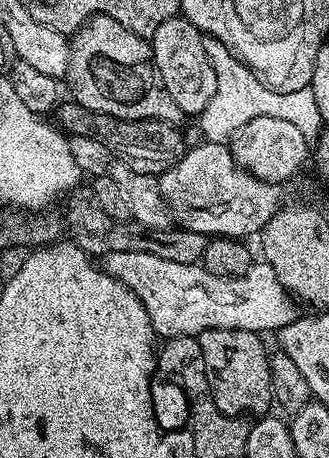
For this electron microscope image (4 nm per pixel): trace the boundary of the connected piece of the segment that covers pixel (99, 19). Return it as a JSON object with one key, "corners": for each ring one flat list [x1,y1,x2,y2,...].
{"corners":[[92,16,91,19,78,32,72,33,69,41,69,71,67,81,73,91,72,99,76,103,87,106,92,112,102,112,119,120,119,112,115,114,115,108,121,108,121,102,115,100,107,92,107,88,101,86,97,78,97,66,101,64,113,64,125,70,149,70,151,78,161,78,157,67,153,65,153,49,146,37,135,34,123,26,123,22,115,22,110,16]]}

